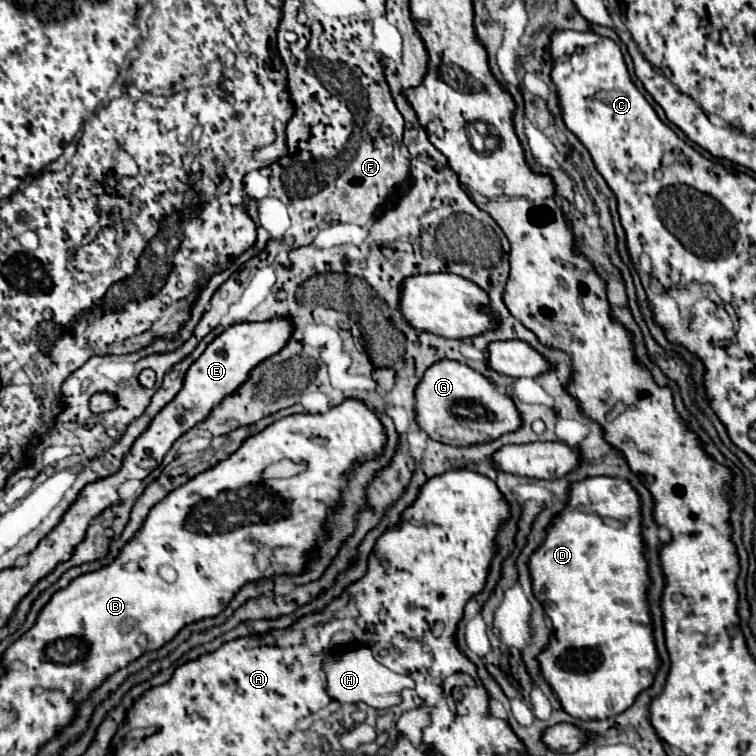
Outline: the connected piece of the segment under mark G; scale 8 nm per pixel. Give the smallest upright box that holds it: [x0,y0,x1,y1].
[416,360,522,446]

